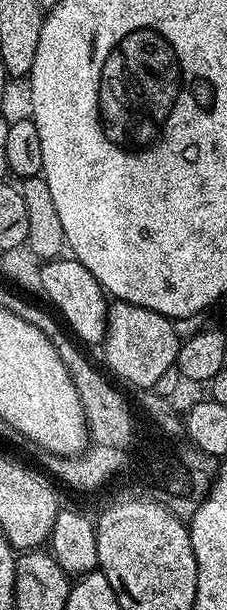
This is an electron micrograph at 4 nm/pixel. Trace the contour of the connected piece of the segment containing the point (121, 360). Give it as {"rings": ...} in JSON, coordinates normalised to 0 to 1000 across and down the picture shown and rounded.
{"rings":[[[502,495],[480,505],[480,525],[463,534],[463,595],[586,638],[674,638],[692,621],[767,607],[802,557],[780,554],[762,525],[612,500]]]}

